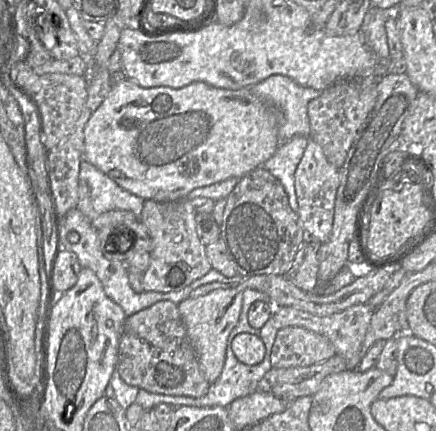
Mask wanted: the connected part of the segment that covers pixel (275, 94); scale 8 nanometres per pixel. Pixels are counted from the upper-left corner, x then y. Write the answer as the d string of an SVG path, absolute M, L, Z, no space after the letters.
M272 75L250 87L258 98L272 104L281 115L278 129L278 145L294 136L310 137L308 104L318 98L322 91L304 87L289 77Z

